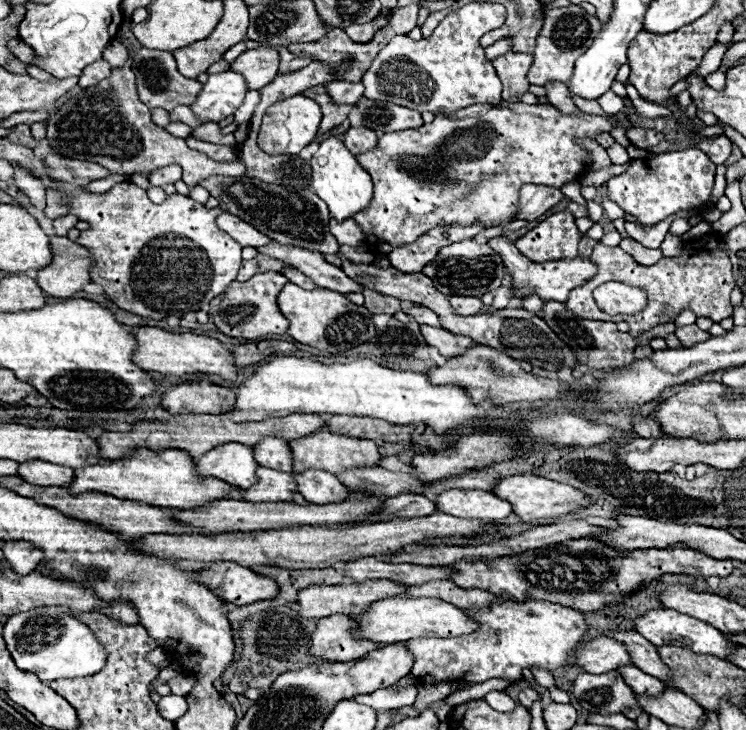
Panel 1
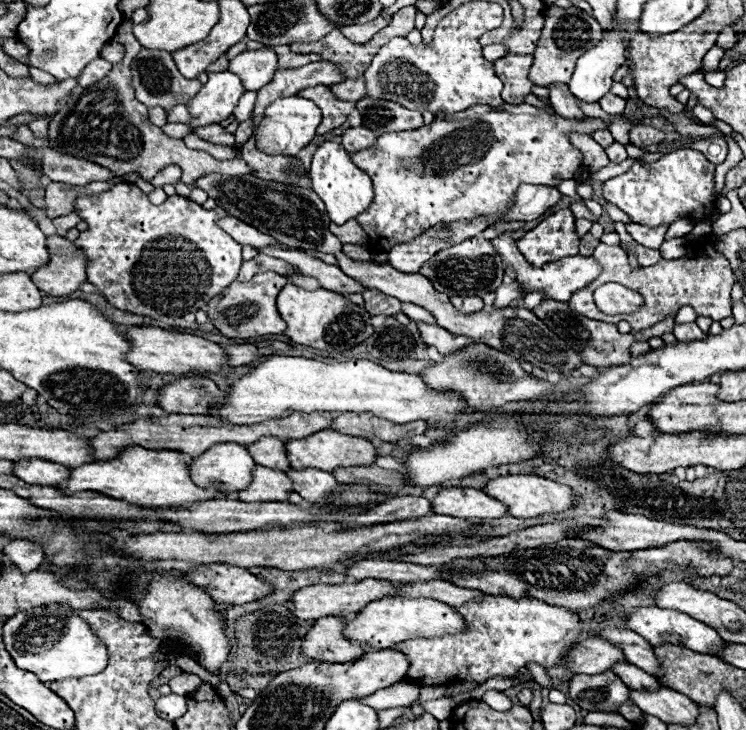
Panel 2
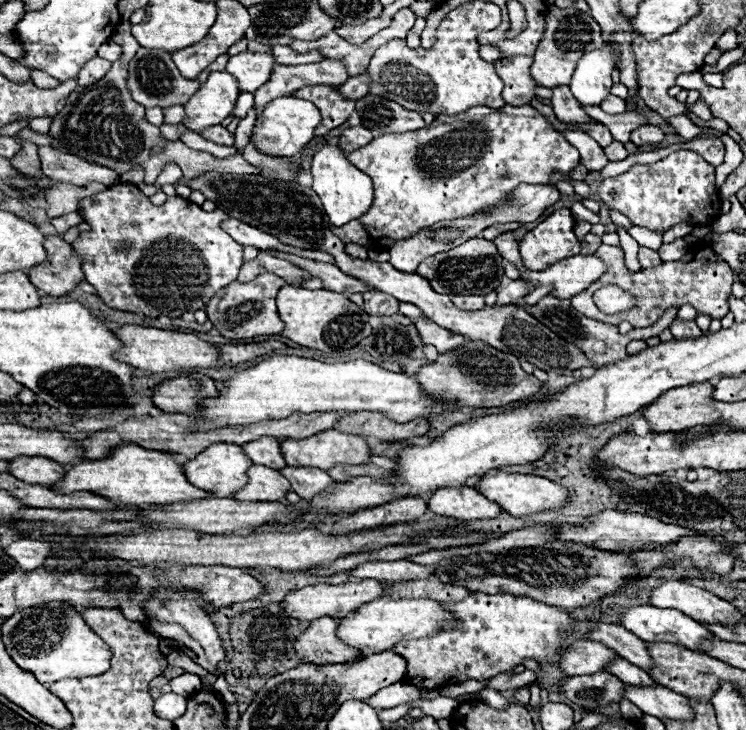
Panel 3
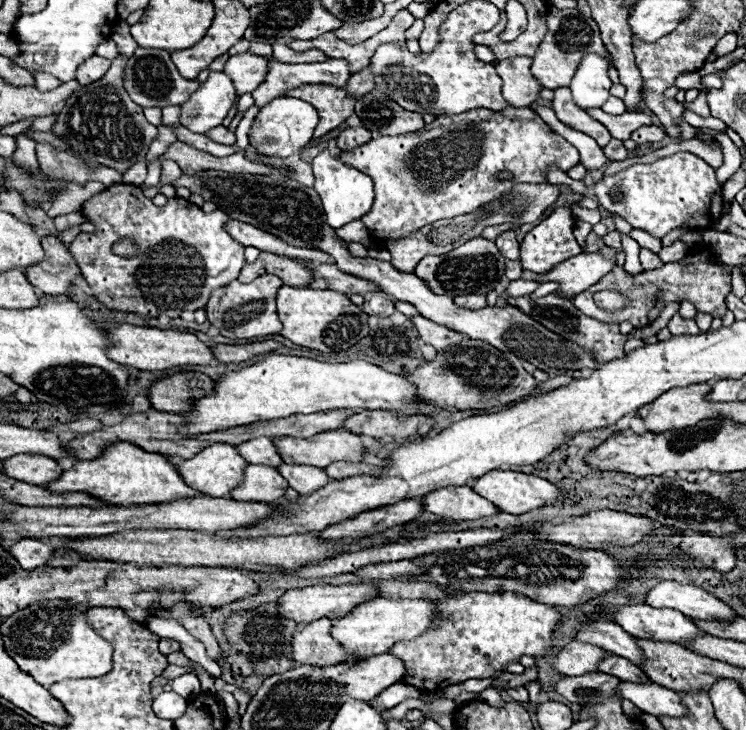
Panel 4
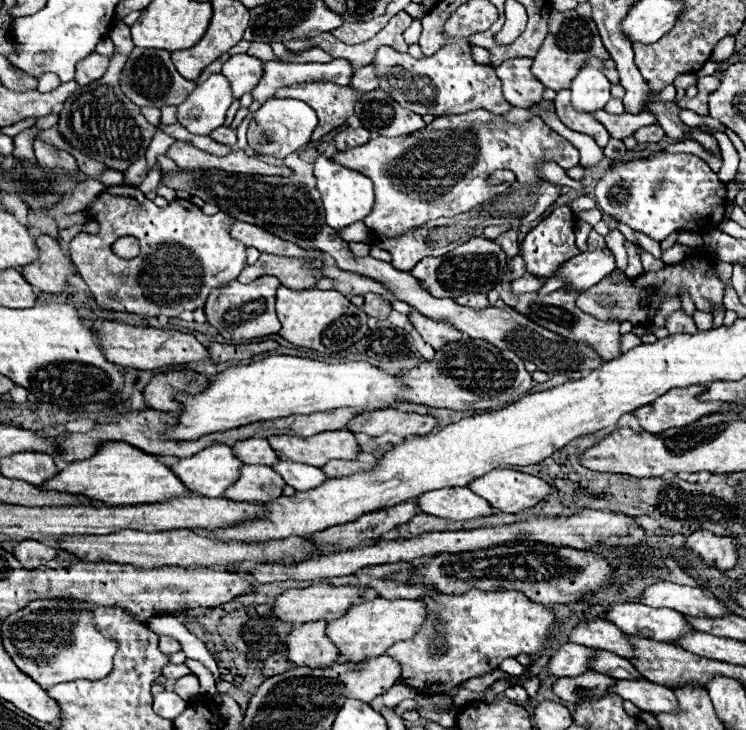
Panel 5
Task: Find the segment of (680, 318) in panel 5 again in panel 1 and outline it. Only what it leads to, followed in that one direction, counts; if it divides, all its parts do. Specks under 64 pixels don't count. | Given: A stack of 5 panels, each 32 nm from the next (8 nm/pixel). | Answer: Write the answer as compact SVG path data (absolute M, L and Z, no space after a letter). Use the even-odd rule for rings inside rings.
M696 324L684 326L684 328L676 328L676 336L682 340L684 346L694 346L696 342L704 342L712 337L709 332L700 330Z

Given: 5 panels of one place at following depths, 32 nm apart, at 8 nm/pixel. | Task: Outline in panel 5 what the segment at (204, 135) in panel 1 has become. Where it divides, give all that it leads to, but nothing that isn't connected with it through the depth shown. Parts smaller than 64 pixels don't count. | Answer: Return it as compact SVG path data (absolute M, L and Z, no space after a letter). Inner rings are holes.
M218 126L216 130L212 130L210 138L216 140L216 142L220 142L220 144L234 146L234 144L236 144L236 130L232 130L232 128L228 128L228 126Z

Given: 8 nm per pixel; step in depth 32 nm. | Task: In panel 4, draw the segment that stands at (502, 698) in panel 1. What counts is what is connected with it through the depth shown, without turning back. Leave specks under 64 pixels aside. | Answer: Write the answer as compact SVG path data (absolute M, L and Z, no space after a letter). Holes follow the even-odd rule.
M492 687L484 690L480 694L480 699L483 702L496 707L500 707L504 703L504 700L501 698L499 692Z

